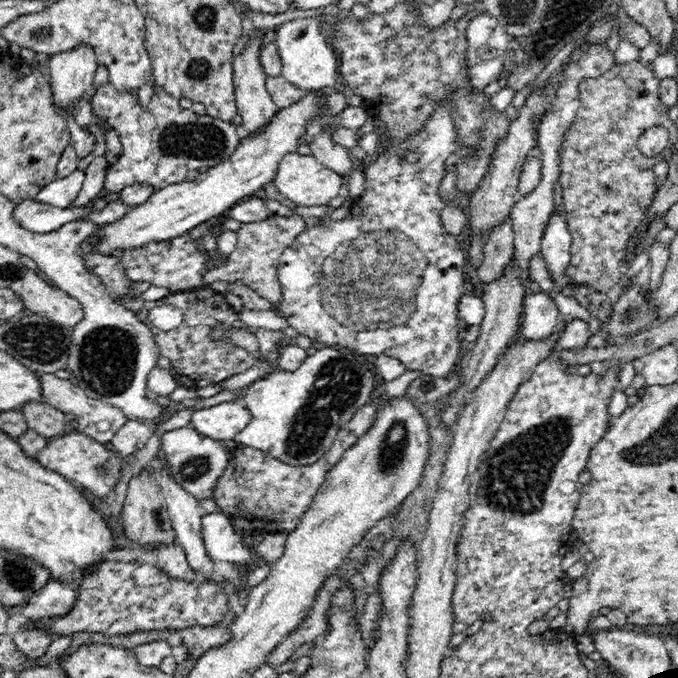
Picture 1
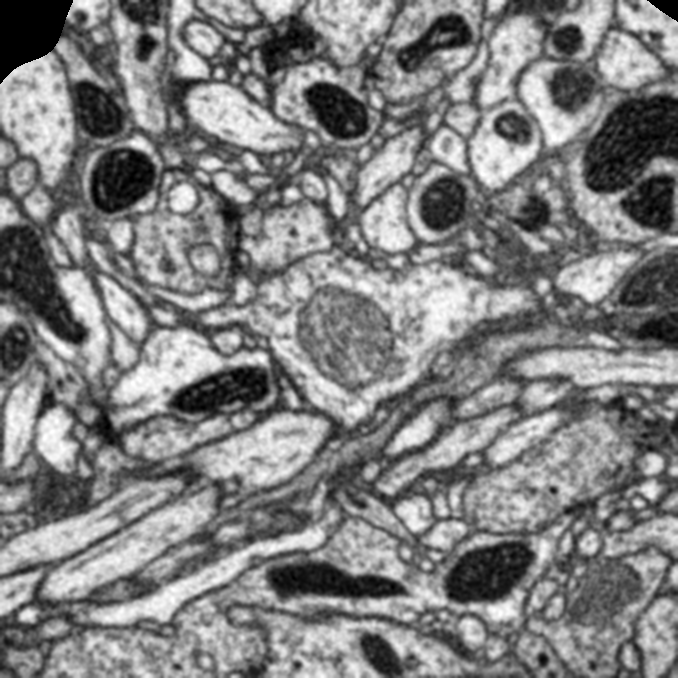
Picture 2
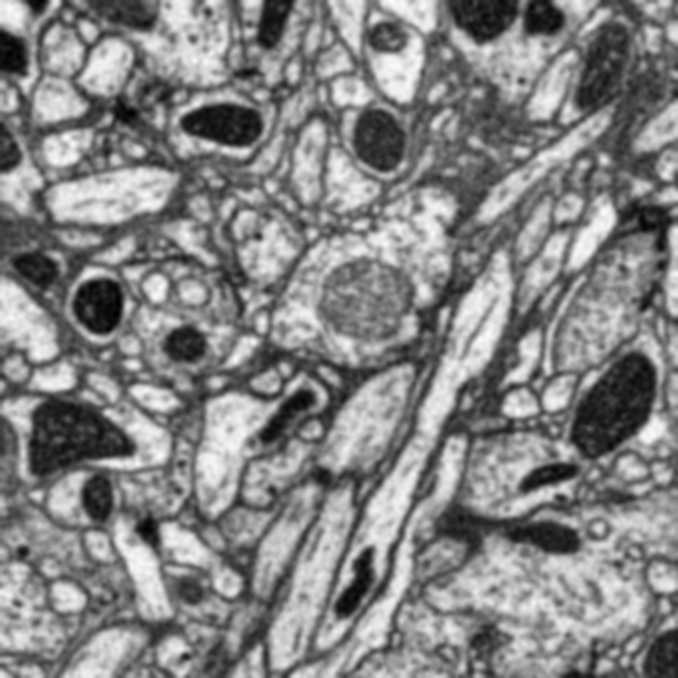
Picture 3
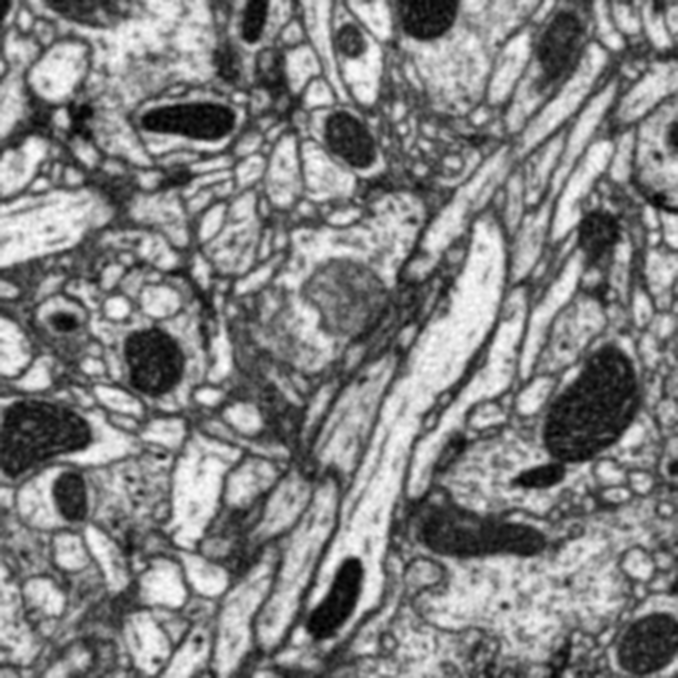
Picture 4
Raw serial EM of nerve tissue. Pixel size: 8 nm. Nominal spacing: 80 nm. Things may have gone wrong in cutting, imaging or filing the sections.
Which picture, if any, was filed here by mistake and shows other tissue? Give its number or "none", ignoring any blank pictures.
none

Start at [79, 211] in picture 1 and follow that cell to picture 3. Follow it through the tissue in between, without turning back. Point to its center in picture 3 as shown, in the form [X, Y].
[63, 149]

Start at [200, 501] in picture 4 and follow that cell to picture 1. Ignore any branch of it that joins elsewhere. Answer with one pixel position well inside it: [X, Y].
[296, 413]

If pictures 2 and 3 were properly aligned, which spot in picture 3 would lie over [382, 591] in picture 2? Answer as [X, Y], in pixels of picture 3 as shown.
[531, 487]

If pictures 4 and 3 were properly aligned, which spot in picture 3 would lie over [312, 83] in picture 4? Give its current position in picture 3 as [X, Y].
[338, 80]

